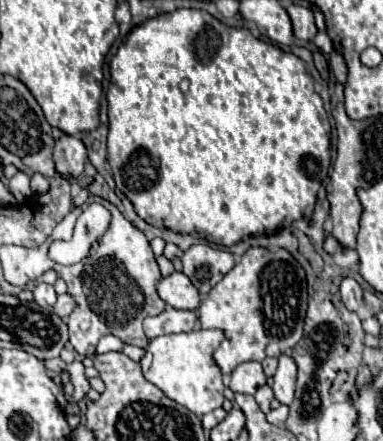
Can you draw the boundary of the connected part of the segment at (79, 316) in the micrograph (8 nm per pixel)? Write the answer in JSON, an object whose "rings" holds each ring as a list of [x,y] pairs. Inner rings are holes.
{"rings":[[[98,199],[98,201],[102,201],[102,205],[112,213],[112,221],[110,221],[108,231],[96,243],[92,255],[88,255],[84,261],[80,261],[80,265],[70,265],[70,267],[56,265],[58,275],[68,285],[68,295],[76,301],[76,309],[66,319],[66,323],[68,323],[70,343],[82,357],[92,357],[96,353],[98,341],[104,335],[116,335],[124,343],[130,343],[136,347],[146,347],[148,339],[142,331],[142,321],[148,315],[162,313],[162,309],[166,305],[156,293],[156,281],[160,279],[160,271],[158,271],[158,265],[156,265],[156,259],[154,259],[154,253],[150,249],[148,239],[144,237],[144,233],[140,229],[136,229],[130,221],[126,221],[122,217],[122,213],[110,201],[106,201],[106,199]]]}

